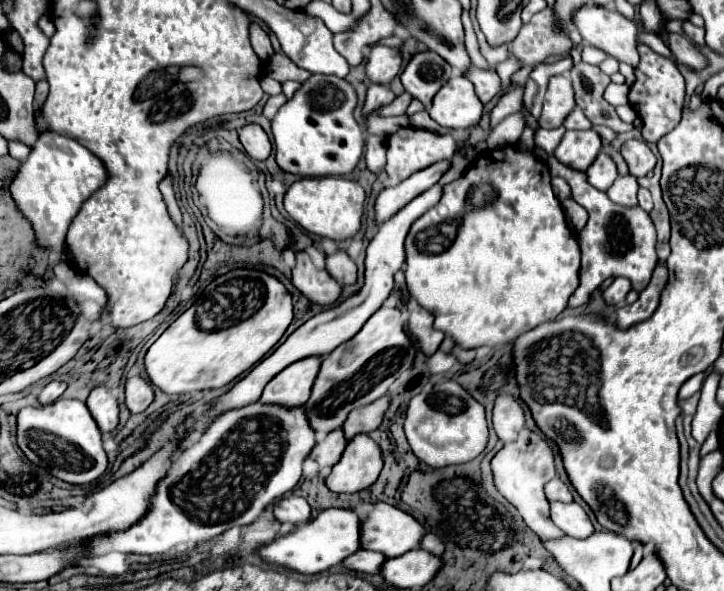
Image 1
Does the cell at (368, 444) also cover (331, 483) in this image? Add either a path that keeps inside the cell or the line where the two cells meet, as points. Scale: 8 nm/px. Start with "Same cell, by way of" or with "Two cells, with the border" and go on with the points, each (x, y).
Same cell, by way of (356, 466)

